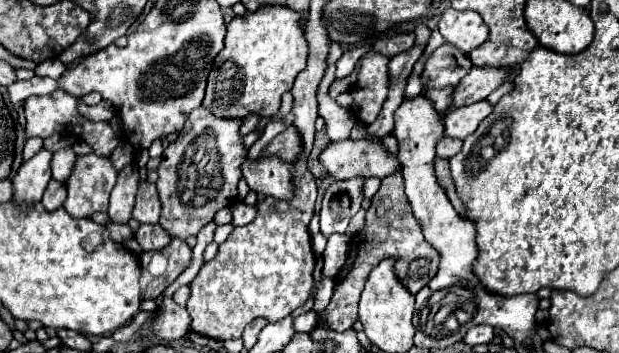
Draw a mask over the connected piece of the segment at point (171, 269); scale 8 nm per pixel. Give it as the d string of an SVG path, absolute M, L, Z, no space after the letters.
M171 239L163 251L139 255L141 299L157 299L189 265L191 249L185 241Z

